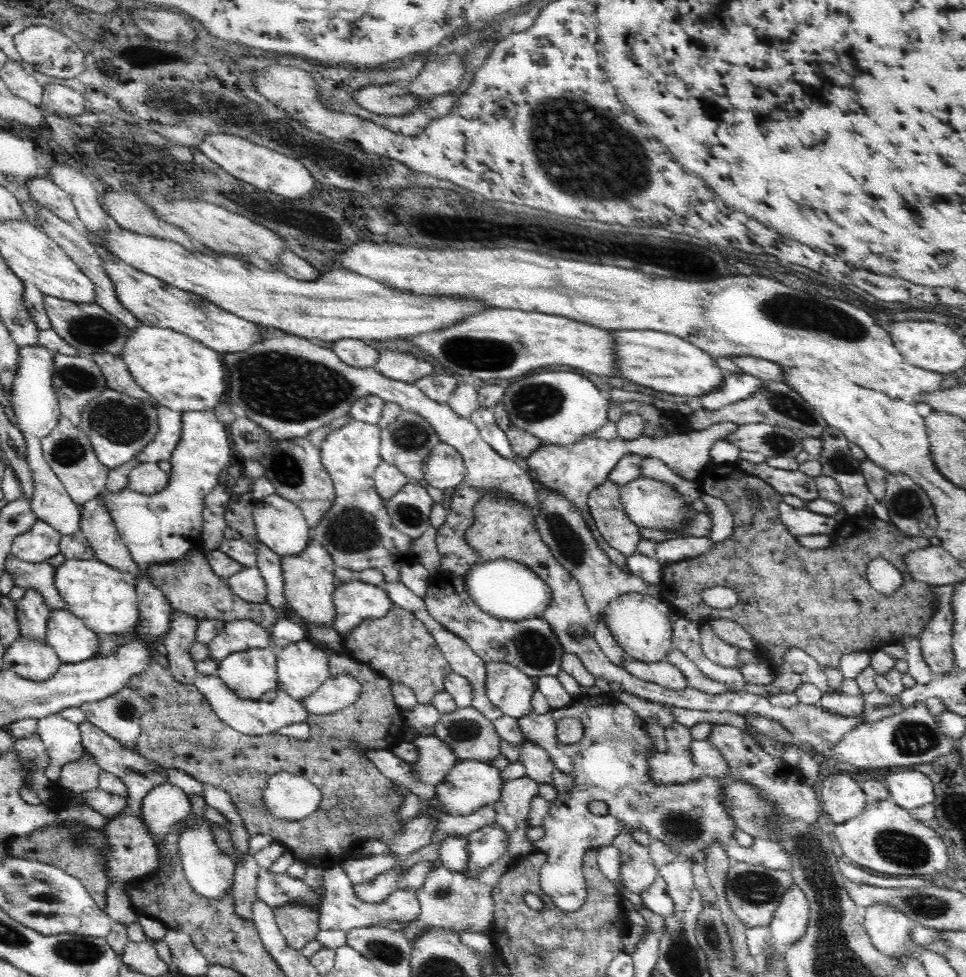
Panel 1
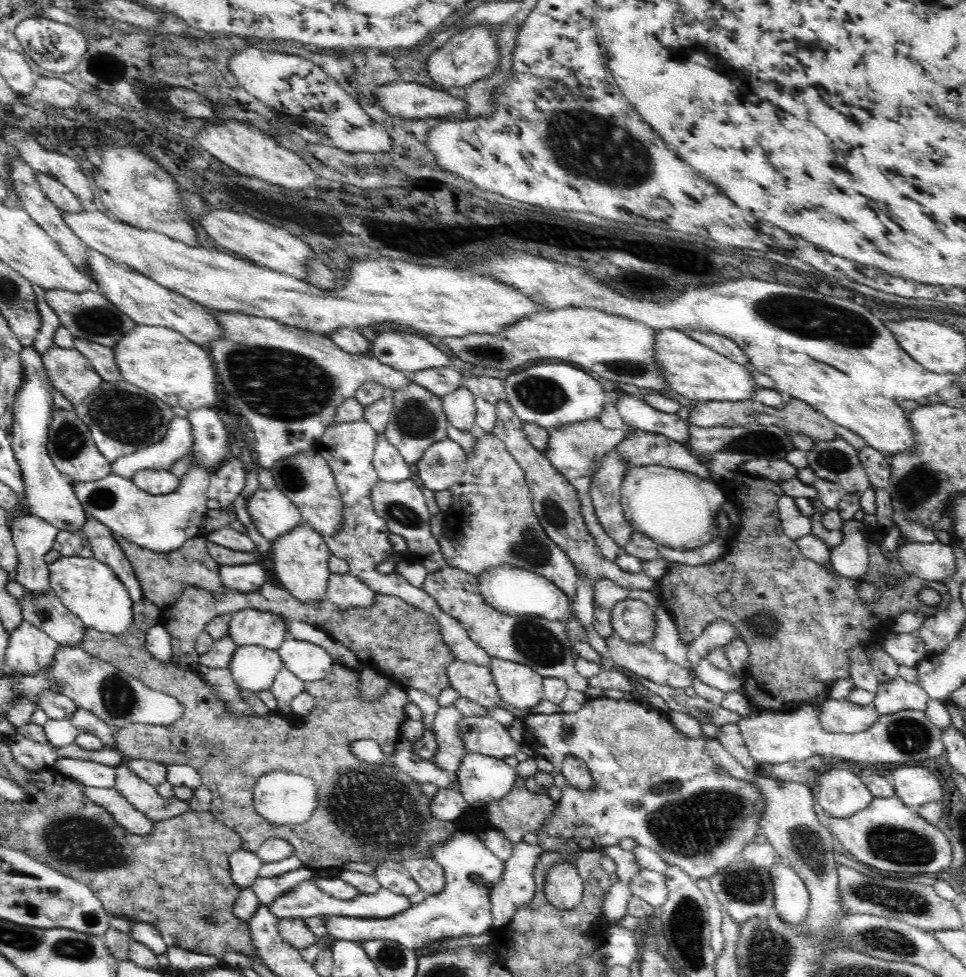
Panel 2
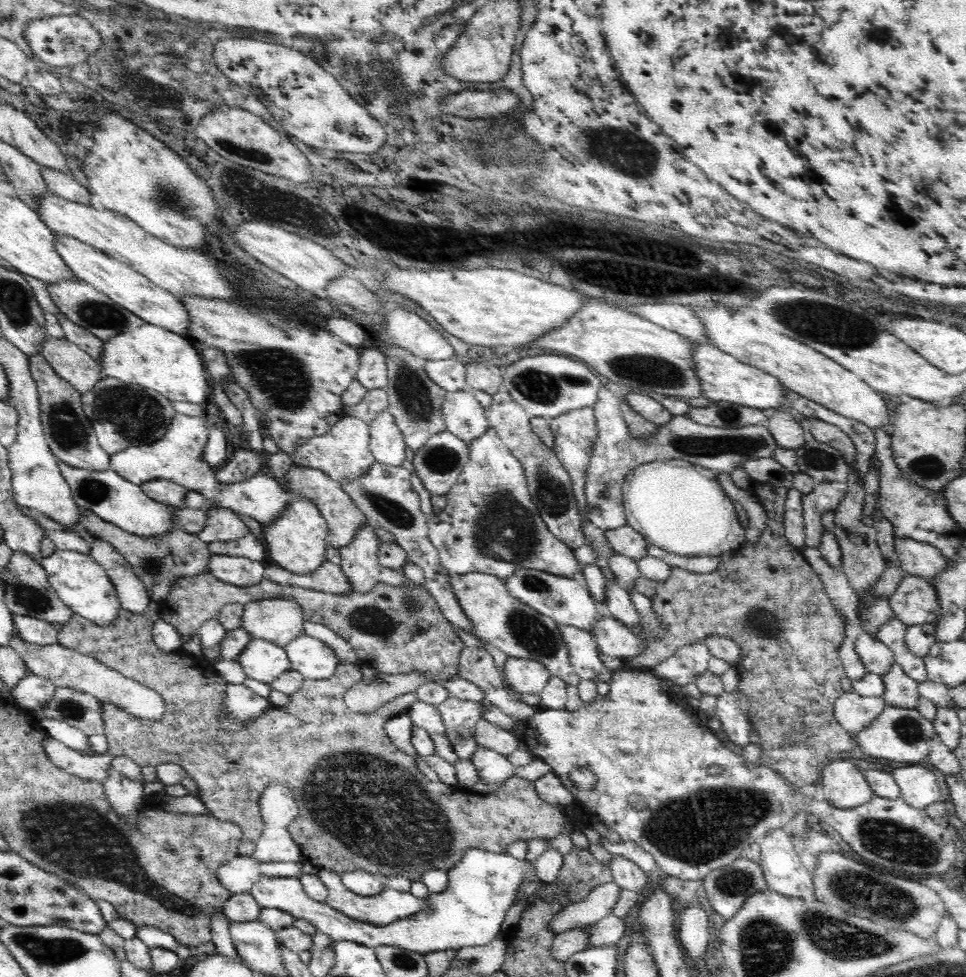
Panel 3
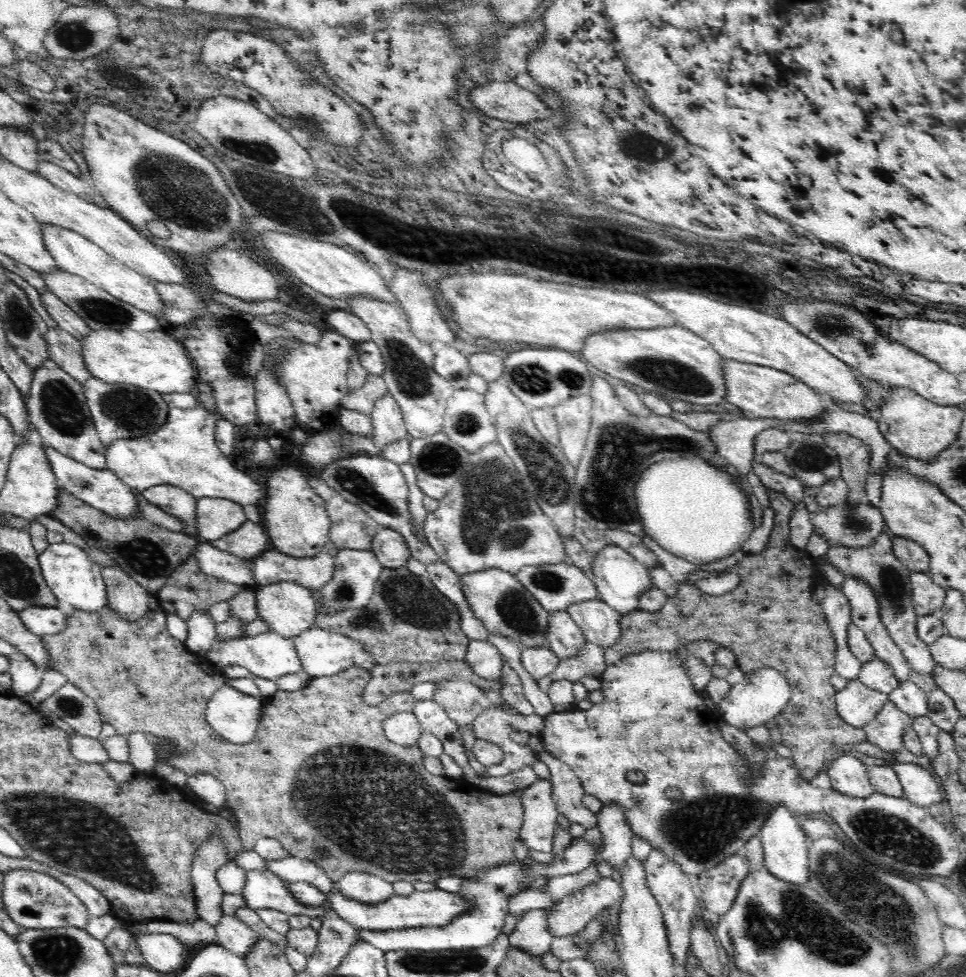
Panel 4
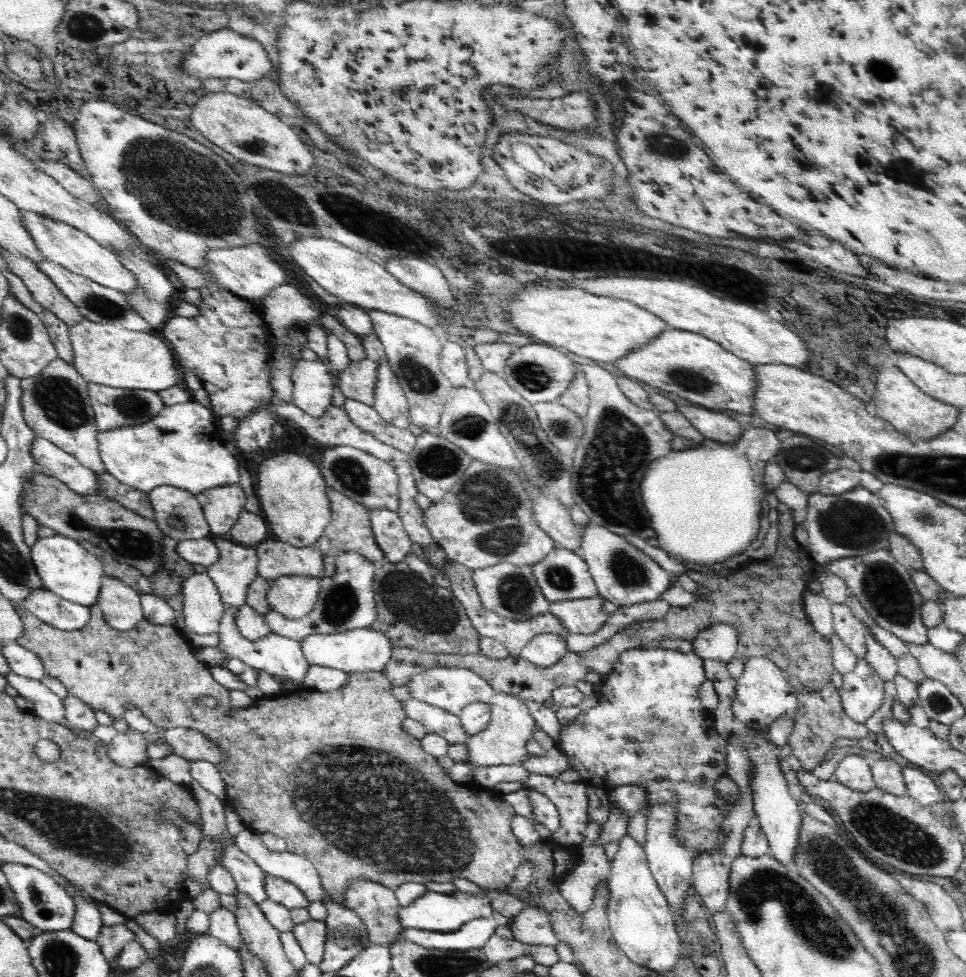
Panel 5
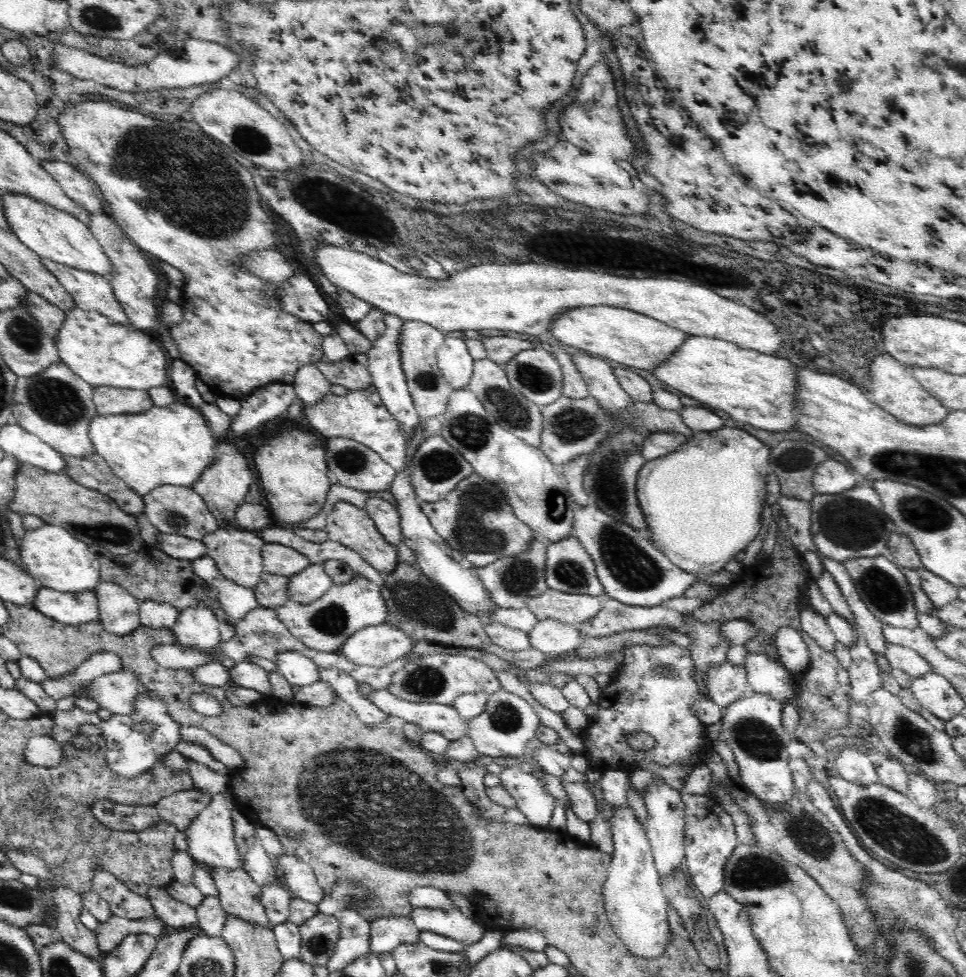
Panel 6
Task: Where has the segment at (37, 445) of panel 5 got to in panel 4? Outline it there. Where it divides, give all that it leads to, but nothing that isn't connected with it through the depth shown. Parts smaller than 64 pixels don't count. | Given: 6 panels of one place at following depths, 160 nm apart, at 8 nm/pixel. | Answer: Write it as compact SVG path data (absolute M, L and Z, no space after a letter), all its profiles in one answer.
M45 445L44 452L50 469L55 474L56 484L62 487L78 500L98 508L103 513L108 513L115 517L134 517L138 516L135 496L132 494L132 488L126 486L111 470L98 470L89 468L84 464L64 456L58 449Z

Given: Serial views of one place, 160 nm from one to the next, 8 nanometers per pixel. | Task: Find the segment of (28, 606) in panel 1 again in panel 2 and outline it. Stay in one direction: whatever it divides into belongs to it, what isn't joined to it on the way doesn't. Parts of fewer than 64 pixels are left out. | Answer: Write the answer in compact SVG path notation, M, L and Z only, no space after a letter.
M34 514L12 517L10 522L13 543L17 550L17 563L13 580L19 582L25 589L44 592L49 586L49 564L45 554L52 549L55 536L60 532L53 524Z

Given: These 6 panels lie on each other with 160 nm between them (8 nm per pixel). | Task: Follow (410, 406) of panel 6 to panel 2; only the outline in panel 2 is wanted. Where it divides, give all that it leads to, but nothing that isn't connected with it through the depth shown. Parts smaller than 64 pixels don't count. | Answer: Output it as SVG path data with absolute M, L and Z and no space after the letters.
M385 432L376 433L373 465L378 478L382 480L399 481L411 476L409 464L400 455L398 448L390 443Z

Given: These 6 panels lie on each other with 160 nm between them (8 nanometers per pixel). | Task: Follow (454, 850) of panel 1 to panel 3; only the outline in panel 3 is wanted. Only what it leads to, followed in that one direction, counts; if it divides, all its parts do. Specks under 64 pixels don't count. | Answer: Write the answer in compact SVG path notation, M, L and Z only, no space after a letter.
M470 848L461 862L448 871L448 878L448 888L438 894L431 893L421 880L411 882L410 893L417 897L428 897L430 908L385 927L351 919L327 903L310 898L304 892L299 877L260 875L250 893L261 908L278 908L293 916L293 925L306 934L313 935L318 929L334 942L350 940L370 948L392 946L426 954L457 951L470 946L480 947L493 942L502 931L508 909L518 898L518 890L524 884L541 882L534 861L512 856L508 852L494 854L478 848Z

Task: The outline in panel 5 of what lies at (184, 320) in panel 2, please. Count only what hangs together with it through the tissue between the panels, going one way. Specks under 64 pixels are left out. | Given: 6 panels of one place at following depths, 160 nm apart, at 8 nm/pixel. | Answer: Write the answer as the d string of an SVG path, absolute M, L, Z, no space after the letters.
M20 210L20 215L22 215L24 229L30 235L30 239L34 240L35 248L38 249L44 259L60 264L60 266L85 276L98 284L116 288L116 290L122 291L124 294L134 288L134 275L122 266L114 252L99 244L85 232L66 222L54 221L30 210Z

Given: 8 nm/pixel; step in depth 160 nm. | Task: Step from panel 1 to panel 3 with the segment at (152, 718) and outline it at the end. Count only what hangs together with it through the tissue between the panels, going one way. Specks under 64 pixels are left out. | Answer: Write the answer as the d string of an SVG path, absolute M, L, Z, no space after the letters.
M151 601L148 610L146 610L144 614L134 614L133 612L120 608L117 610L115 619L107 625L96 624L94 621L88 620L82 615L74 613L70 617L70 620L66 621L59 628L56 643L64 648L70 649L71 651L79 652L80 655L94 658L100 665L104 665L104 667L115 671L126 679L136 680L136 682L142 684L142 687L150 688L151 690L154 690L154 693L158 693L158 695L162 697L163 713L159 720L145 720L144 718L137 718L137 716L132 715L132 713L115 706L112 702L104 702L104 704L101 704L105 736L109 743L107 752L113 754L114 757L116 755L126 755L141 767L148 765L155 767L159 764L168 762L181 766L182 770L185 772L185 776L192 778L192 780L198 784L198 788L200 788L199 798L204 802L204 804L206 804L209 813L217 816L220 820L233 821L234 824L237 824L242 829L243 837L238 845L240 855L252 856L255 851L256 841L260 836L262 836L262 832L265 831L266 821L264 820L264 817L262 817L261 813L261 799L267 792L266 788L270 787L270 784L281 784L281 786L289 788L292 795L294 795L295 804L298 806L298 816L296 816L292 822L289 822L287 830L301 848L303 858L319 868L332 870L332 872L336 872L336 874L339 875L344 874L344 872L363 870L371 872L373 875L377 875L383 879L388 876L401 876L402 878L411 880L411 882L416 882L420 881L422 874L424 874L424 872L428 872L428 870L452 870L458 862L461 862L462 858L464 858L464 855L470 850L470 848L478 848L480 850L485 850L486 852L493 852L494 854L504 854L508 850L508 845L513 840L546 837L551 839L556 837L561 831L562 825L565 823L565 814L563 810L546 805L546 803L538 797L534 783L526 778L519 777L516 774L507 778L495 794L479 795L478 798L476 798L476 794L474 794L474 802L470 802L470 800L468 800L468 791L464 792L464 790L458 790L457 786L455 787L454 785L449 785L442 781L432 782L432 780L428 780L428 778L420 772L420 768L418 768L418 760L416 760L415 757L402 752L402 750L392 744L384 731L384 724L386 724L388 720L392 720L392 718L400 713L407 713L412 707L412 704L418 701L416 691L394 698L394 700L384 704L375 712L354 713L348 709L348 706L344 701L345 693L356 684L363 682L363 663L360 661L356 664L341 663L335 671L334 676L328 680L304 679L304 682L302 682L302 688L300 688L298 692L288 695L288 699L290 700L286 705L283 705L282 707L272 707L271 709L266 710L266 712L264 712L257 721L252 722L252 725L249 725L247 730L243 731L238 737L224 733L220 727L220 717L217 716L217 713L218 708L222 706L224 690L226 690L228 683L214 672L215 669L212 668L212 665L214 664L210 664L212 662L208 662L208 670L205 670L199 668L198 664L196 664L196 658L192 658L190 654L183 650L174 649L171 651L164 651L162 647L158 647L158 644L154 641L153 628L155 622L160 619L162 619L162 615L160 614L160 610L158 610L158 604L156 604L156 601Z

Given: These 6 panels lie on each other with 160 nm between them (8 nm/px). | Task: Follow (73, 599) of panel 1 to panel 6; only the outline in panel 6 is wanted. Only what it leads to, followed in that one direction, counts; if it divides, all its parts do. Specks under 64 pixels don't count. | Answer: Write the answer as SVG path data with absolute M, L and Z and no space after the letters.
M44 523L33 529L26 529L18 545L19 560L34 576L40 587L57 590L58 592L80 592L94 589L100 580L100 563L90 552L85 542L68 532L62 525Z

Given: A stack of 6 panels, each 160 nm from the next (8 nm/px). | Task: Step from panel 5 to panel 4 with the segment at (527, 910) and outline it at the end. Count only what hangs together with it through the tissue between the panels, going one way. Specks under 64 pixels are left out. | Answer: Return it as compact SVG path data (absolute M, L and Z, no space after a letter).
M600 875L595 881L573 890L570 894L563 896L556 904L545 908L545 923L548 932L554 938L567 938L576 935L580 931L588 930L590 922L594 920L594 917L599 914L602 908L615 906L620 902L621 898L622 889L618 882L615 882L612 878L608 878L608 876Z

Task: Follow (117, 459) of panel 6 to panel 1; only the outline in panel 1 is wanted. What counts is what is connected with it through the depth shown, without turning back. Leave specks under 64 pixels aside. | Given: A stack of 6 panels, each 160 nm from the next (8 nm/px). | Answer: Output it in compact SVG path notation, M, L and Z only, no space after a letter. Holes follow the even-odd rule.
M160 405L158 408L160 430L150 444L147 444L133 456L133 460L139 464L172 462L173 452L182 436L182 413ZM275 492L256 497L252 511L255 522L256 539L272 548L278 555L299 553L308 542L312 529L303 515L302 509L290 500L285 500Z

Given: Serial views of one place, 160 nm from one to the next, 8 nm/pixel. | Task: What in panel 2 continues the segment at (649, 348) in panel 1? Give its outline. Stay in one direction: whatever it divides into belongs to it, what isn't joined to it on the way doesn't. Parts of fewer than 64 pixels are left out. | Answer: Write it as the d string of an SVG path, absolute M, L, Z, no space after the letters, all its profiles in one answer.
M676 328L660 329L658 333L658 360L665 368L672 392L699 402L752 400L756 396L759 386L751 367L716 352Z

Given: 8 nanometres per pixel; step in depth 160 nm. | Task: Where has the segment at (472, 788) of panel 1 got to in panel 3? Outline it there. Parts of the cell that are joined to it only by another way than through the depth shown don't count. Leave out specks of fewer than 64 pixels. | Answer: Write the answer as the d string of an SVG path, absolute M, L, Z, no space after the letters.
M478 746L470 762L476 766L480 780L486 782L506 781L514 775L512 763L502 753Z

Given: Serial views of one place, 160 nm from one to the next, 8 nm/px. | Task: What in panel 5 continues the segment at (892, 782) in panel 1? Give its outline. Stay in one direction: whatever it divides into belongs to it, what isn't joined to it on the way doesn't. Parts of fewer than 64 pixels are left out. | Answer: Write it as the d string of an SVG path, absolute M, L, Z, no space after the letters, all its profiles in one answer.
M903 767L907 793L921 806L932 807L936 802L942 802L944 795L936 786L931 774L918 767Z

